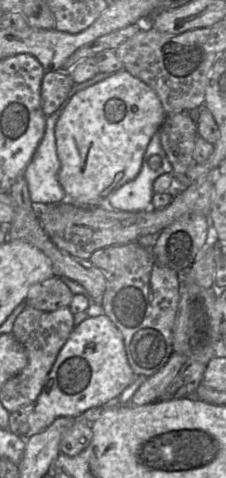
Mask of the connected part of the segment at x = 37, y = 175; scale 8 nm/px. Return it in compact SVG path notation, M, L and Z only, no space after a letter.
M68 100L46 117L44 135L25 170L33 203L55 204L68 200L58 179L61 165L55 144L55 125Z

